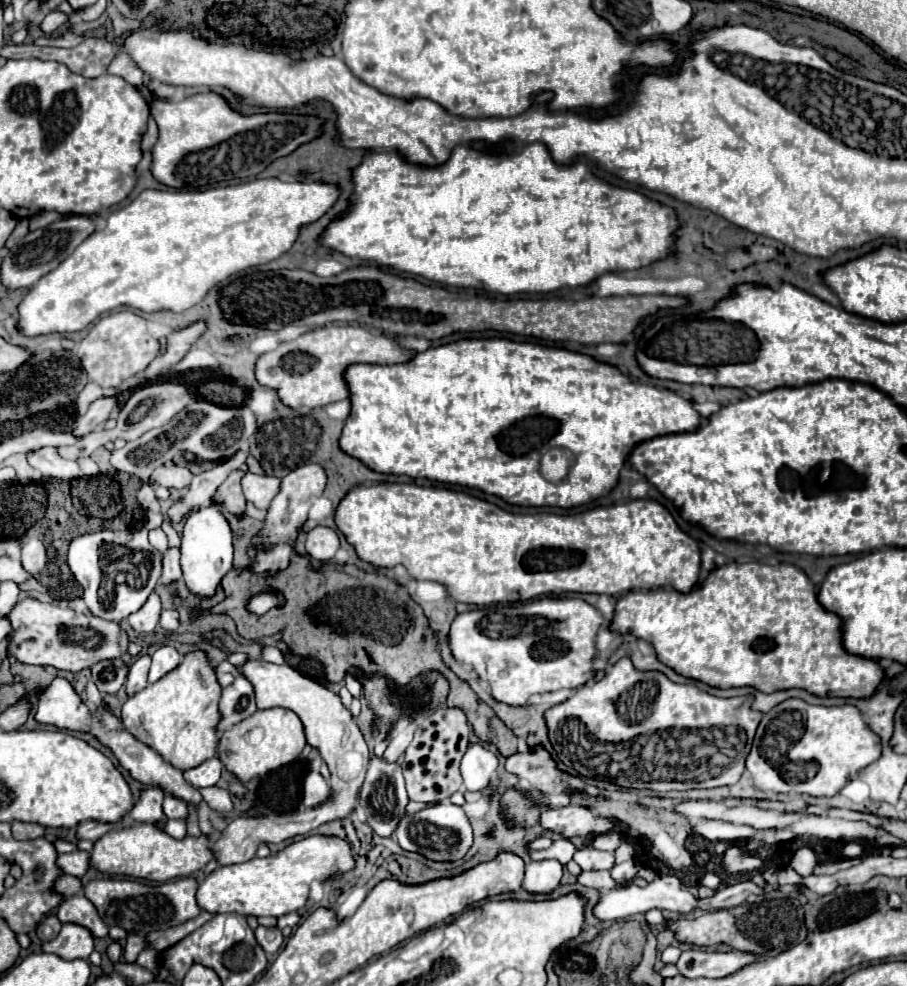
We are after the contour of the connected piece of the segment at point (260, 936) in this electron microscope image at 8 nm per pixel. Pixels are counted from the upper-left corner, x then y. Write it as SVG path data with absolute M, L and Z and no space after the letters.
M259 925L255 929L255 937L257 937L259 945L265 949L267 955L277 953L281 949L281 945L283 945L283 933L277 927L263 927L263 925Z

